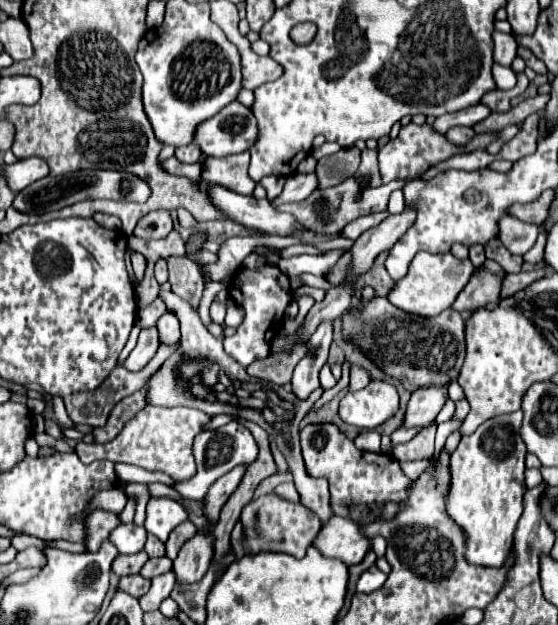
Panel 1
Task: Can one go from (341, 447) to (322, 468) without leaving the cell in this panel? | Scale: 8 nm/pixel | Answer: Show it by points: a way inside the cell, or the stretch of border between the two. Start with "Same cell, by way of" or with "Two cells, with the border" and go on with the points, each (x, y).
Same cell, by way of (339, 460)

